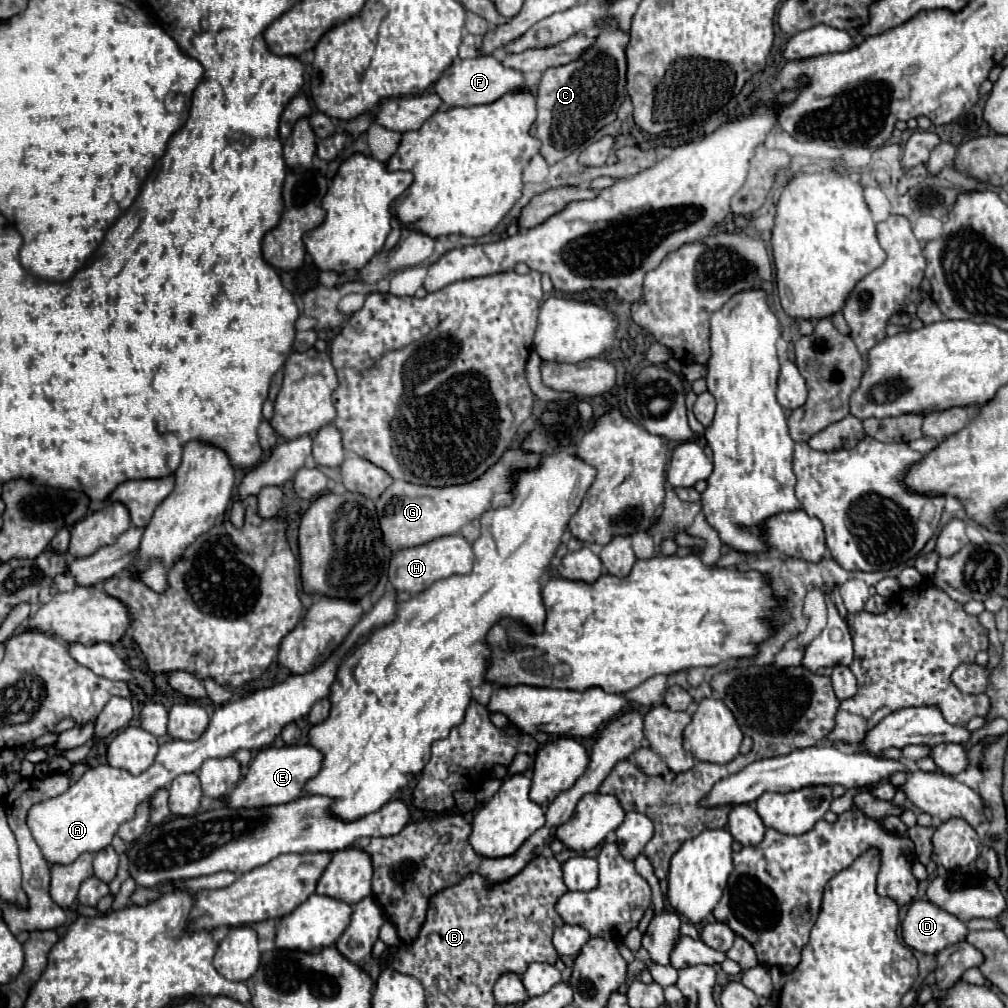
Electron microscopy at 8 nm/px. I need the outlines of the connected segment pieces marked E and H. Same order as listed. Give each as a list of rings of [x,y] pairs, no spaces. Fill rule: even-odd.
[[[283,746],[265,748],[249,764],[247,776],[243,776],[237,786],[225,796],[227,808],[263,808],[275,804],[287,804],[301,796],[305,780],[313,778],[321,766],[321,754],[313,746]]]
[[[461,534],[441,536],[441,538],[435,538],[421,546],[397,550],[389,564],[389,580],[397,592],[419,594],[441,578],[447,578],[453,574],[469,574],[473,568],[473,558],[475,556],[473,556],[471,544]]]

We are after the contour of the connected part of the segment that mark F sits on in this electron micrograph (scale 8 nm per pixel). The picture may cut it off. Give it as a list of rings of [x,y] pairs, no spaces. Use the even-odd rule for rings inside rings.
[[[481,56],[473,60],[461,60],[445,70],[445,74],[435,82],[435,92],[443,98],[447,106],[475,106],[475,104],[491,104],[499,100],[507,92],[527,90],[525,76],[519,70],[503,66],[497,58]]]

